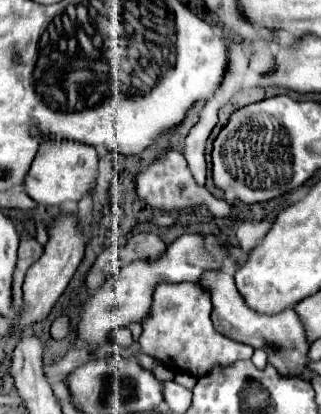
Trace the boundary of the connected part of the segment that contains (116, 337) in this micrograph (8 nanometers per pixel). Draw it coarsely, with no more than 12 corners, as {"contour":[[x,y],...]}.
{"contour":[[125,328],[113,330],[113,342],[131,348],[131,332]]}

